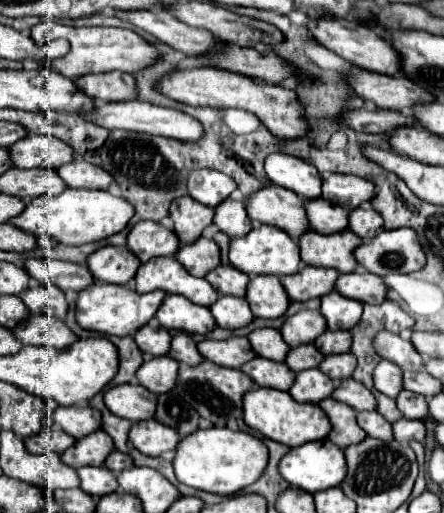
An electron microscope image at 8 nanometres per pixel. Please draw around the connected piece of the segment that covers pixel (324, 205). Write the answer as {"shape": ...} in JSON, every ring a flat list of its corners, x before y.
{"shape":[[313,199,305,201,305,209,311,227,321,235,333,235,347,229,349,213,335,203,327,203,325,199]]}

